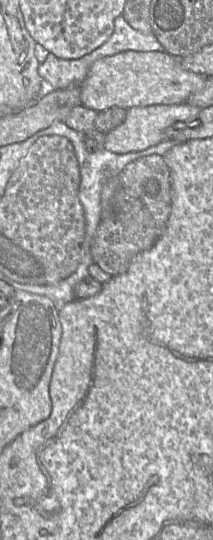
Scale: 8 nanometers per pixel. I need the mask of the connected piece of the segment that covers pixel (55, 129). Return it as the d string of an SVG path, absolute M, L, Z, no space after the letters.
M57 121L48 128L38 131L38 138L47 135L64 136L70 140L70 142L74 147L80 168L80 185L79 185L78 197L84 209L85 224L86 224L85 240L89 241L89 245L91 245L92 239L96 233L96 229L102 218L101 192L105 180L110 176L118 177L119 173L123 170L123 168L127 164L140 157L152 154L163 156L173 146L183 143L183 142L165 140L155 146L149 147L142 151L129 152L126 154L118 154L107 151L105 149L99 149L94 152L89 152L85 147L84 137L81 134L79 134L77 131L68 127L64 121Z

